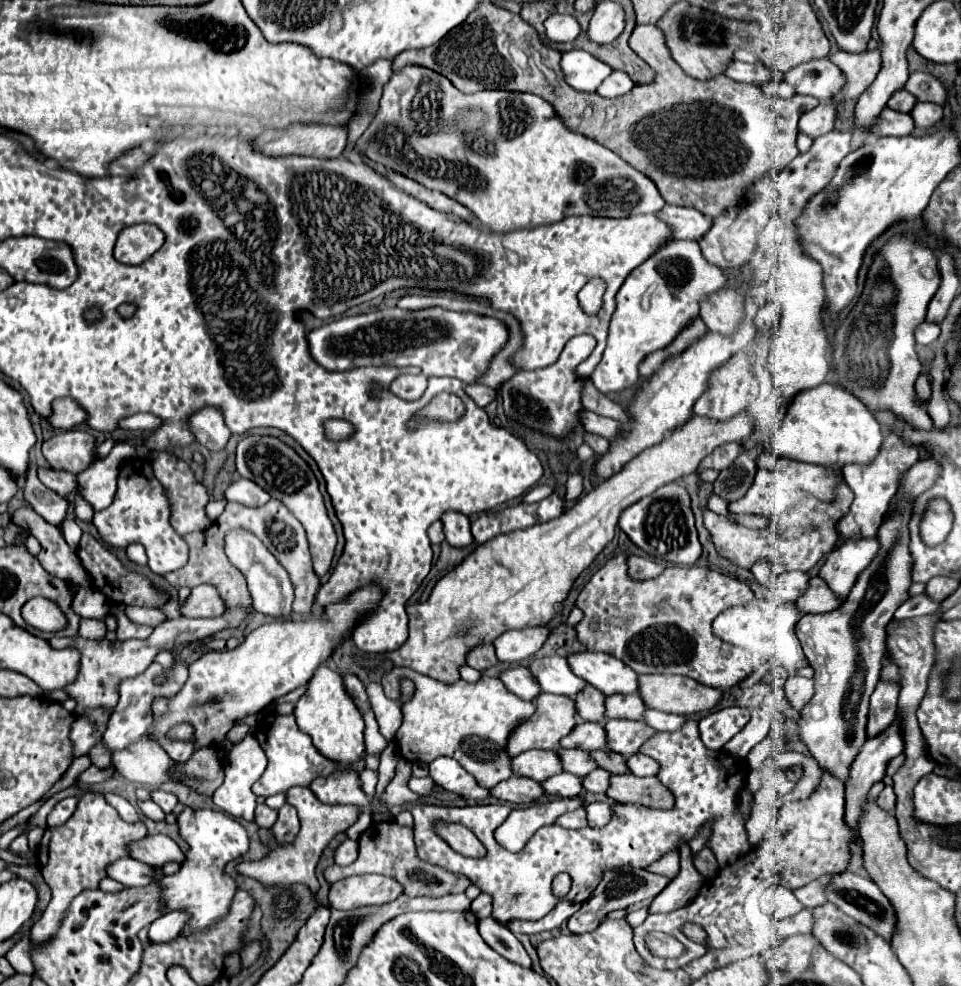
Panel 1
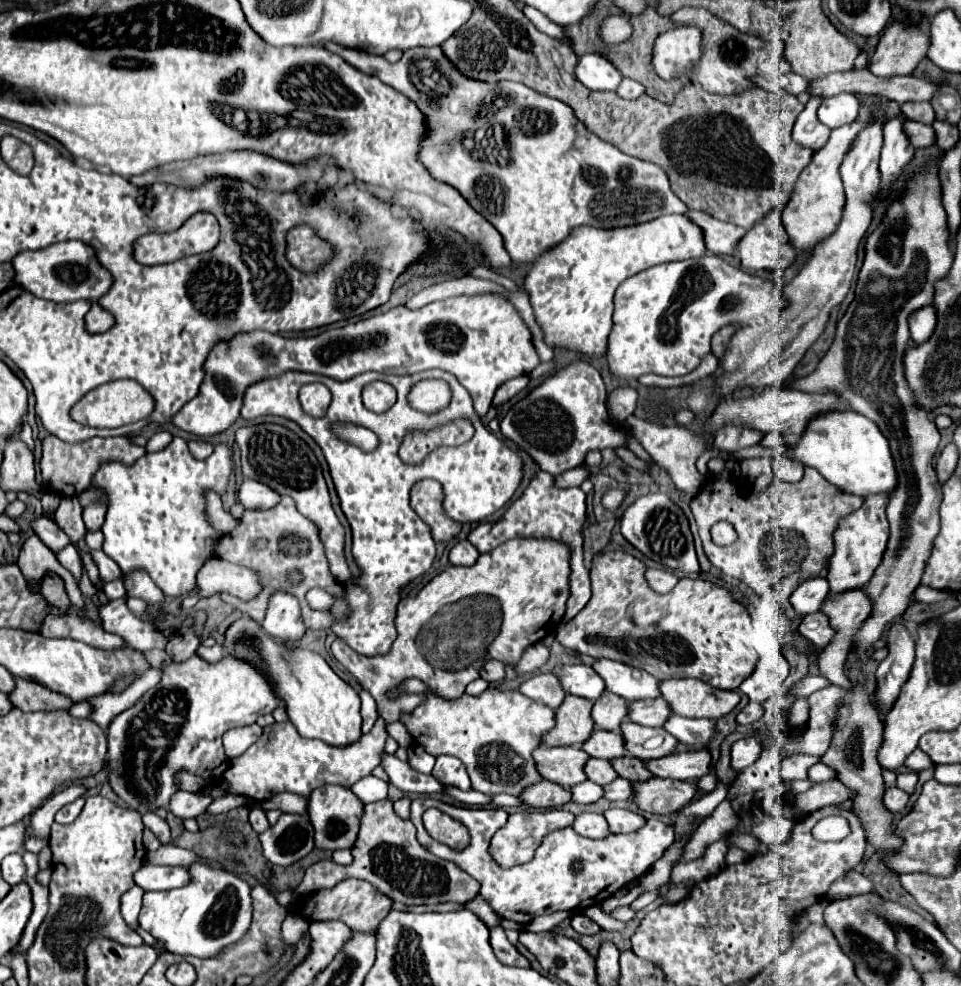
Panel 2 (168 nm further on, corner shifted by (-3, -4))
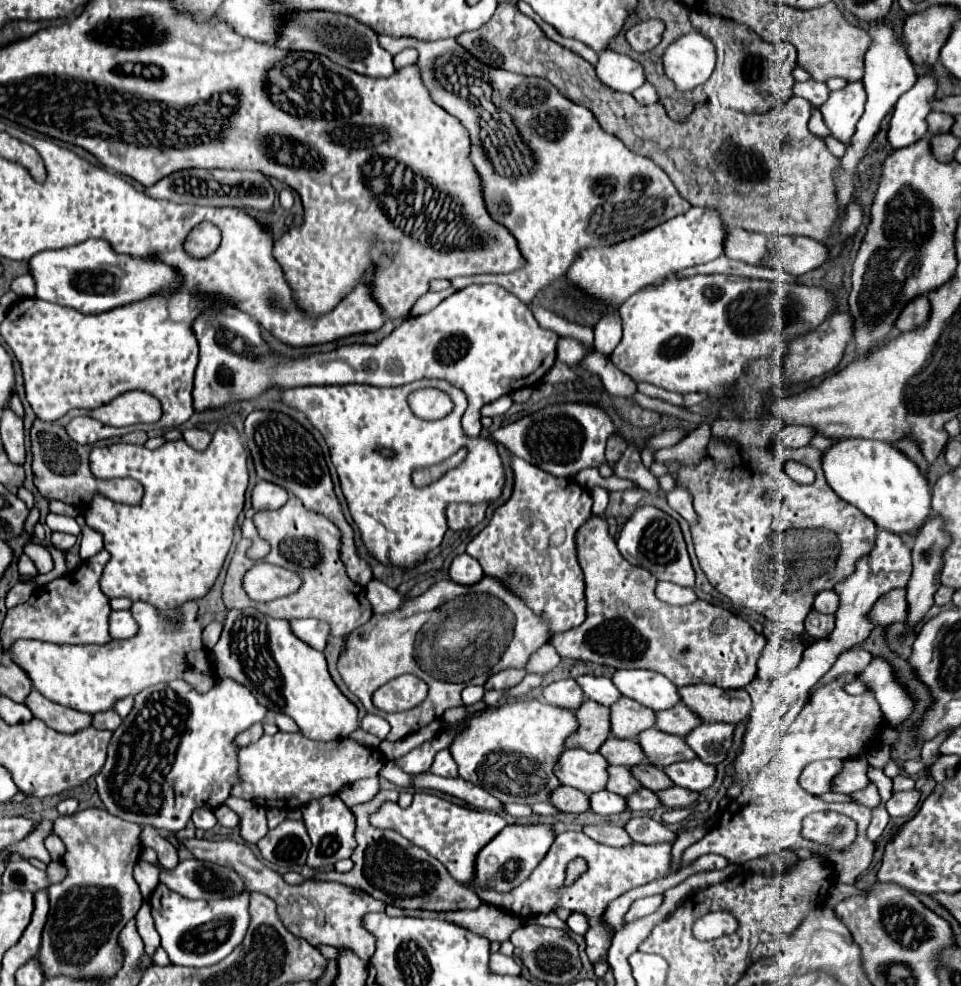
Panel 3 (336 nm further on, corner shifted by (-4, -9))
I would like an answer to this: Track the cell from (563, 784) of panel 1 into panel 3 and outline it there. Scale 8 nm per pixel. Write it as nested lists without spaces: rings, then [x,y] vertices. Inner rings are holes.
[[[606,789],[590,795],[590,809],[598,815],[614,815],[626,809],[626,799]]]

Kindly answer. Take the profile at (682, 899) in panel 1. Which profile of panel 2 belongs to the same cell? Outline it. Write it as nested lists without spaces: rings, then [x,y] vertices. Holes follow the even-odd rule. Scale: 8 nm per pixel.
[[[653,778],[635,784],[633,790],[633,800],[641,810],[653,814],[671,814],[691,802],[691,798],[697,792],[697,784],[669,778]]]

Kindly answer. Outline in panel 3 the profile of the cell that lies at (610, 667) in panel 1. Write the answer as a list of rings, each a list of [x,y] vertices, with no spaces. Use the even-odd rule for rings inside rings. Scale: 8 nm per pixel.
[[[620,669],[612,675],[612,681],[622,695],[646,705],[652,711],[670,709],[680,701],[676,685],[656,671]]]

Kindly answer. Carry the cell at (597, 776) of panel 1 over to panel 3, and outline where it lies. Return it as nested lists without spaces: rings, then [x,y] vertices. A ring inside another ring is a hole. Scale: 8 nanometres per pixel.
[[[642,787],[640,793],[634,793],[632,797],[626,799],[626,807],[632,809],[632,811],[650,811],[650,809],[660,807],[660,801],[650,789]]]

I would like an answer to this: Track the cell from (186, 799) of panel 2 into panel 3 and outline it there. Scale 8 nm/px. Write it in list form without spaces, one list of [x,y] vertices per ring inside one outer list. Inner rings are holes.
[[[196,809],[192,813],[192,821],[194,821],[194,825],[198,829],[204,829],[204,831],[212,829],[216,825],[216,817],[214,817],[214,813],[210,809]]]

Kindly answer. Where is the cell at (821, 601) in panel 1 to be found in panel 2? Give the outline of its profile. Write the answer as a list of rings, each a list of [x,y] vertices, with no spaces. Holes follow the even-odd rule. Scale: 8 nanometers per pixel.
[[[853,590],[853,592],[845,592],[845,596],[841,596],[841,600],[825,600],[825,608],[821,608],[829,620],[831,620],[831,626],[835,630],[835,638],[831,640],[831,644],[823,650],[823,654],[819,656],[819,670],[821,670],[821,676],[829,678],[833,684],[837,684],[841,688],[847,691],[854,689],[853,685],[846,676],[843,676],[843,664],[839,662],[845,662],[853,642],[855,642],[855,636],[857,632],[861,630],[861,626],[865,624],[865,620],[873,614],[873,602],[871,598],[863,592],[863,590]]]

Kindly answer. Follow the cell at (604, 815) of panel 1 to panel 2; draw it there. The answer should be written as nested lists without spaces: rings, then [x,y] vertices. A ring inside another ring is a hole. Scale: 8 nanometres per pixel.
[[[613,808],[605,812],[605,818],[609,822],[609,828],[613,834],[627,834],[627,832],[635,832],[639,828],[645,826],[645,818],[641,814],[629,812],[629,810],[621,810],[621,808]]]

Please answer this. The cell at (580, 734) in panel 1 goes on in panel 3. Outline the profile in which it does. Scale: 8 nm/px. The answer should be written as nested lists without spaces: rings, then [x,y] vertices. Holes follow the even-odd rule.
[[[608,737],[604,741],[604,745],[598,749],[598,753],[602,753],[602,757],[606,757],[606,761],[610,765],[634,767],[640,761],[644,761],[644,753],[642,753],[642,749],[638,747],[638,743],[634,739]]]

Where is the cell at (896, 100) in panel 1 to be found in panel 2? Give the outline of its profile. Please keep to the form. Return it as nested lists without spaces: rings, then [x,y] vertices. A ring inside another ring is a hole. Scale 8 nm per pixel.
[[[921,102],[921,104],[903,104],[901,112],[915,122],[923,122],[923,124],[933,124],[935,122],[935,112],[933,106],[929,102]]]

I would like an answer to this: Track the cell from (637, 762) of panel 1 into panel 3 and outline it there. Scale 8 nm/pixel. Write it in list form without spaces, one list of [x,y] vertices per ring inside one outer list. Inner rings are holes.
[[[692,759],[692,761],[668,765],[668,767],[664,767],[664,773],[678,787],[686,787],[686,789],[692,789],[692,791],[704,791],[714,783],[716,767],[708,765],[700,759]]]

